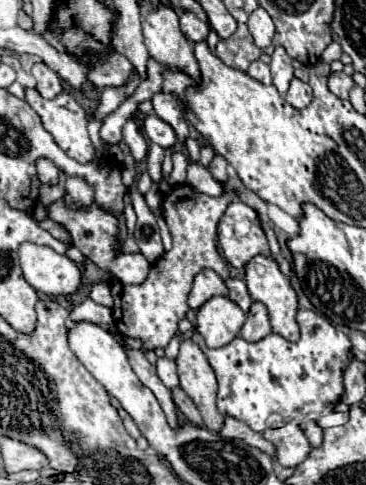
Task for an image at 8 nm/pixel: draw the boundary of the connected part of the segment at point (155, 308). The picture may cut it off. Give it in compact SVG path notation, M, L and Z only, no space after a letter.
M173 186L161 200L163 218L169 226L173 248L165 252L153 266L143 284L121 284L117 280L109 282L111 294L115 298L113 306L113 322L119 334L129 336L133 340L143 342L143 352L165 348L177 334L177 322L185 318L187 294L193 284L193 276L203 270L215 270L223 280L229 278L229 270L225 258L217 250L217 222L223 216L229 202L233 202L233 194L223 194L219 198L211 198L207 194L197 192L193 186Z

